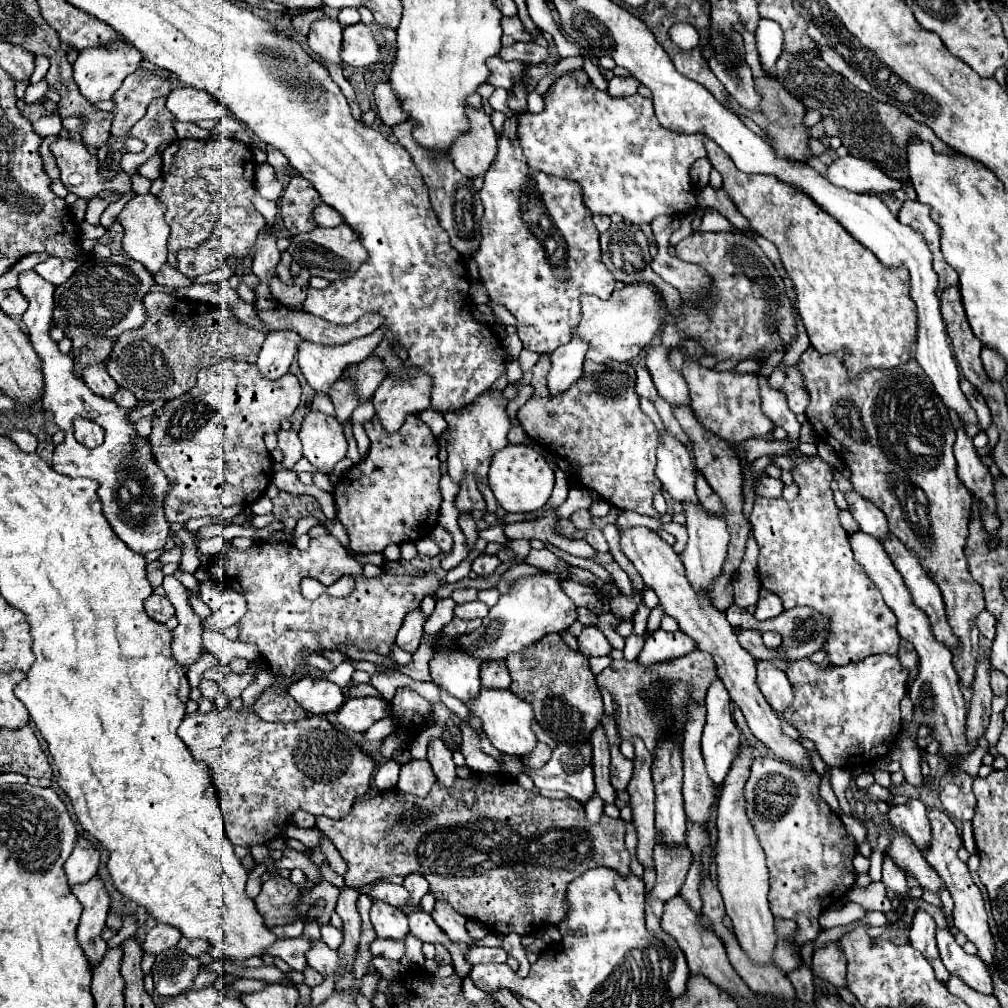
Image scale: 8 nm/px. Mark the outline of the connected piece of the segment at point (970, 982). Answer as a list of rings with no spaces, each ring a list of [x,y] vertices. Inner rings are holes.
[[[936,927],[936,945],[942,957],[942,963],[950,971],[950,975],[958,975],[968,987],[978,993],[990,995],[992,977],[988,967],[982,963],[978,955],[966,955],[964,949],[954,941],[954,935],[946,927]]]

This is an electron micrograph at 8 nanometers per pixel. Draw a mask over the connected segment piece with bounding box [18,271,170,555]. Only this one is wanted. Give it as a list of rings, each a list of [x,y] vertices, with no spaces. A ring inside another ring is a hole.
[[[24,271],[20,273],[20,293],[28,299],[28,309],[22,315],[24,325],[28,327],[30,341],[40,355],[44,363],[44,397],[42,397],[42,407],[50,409],[54,413],[56,425],[66,433],[64,443],[60,443],[54,449],[52,457],[52,467],[68,477],[88,477],[100,483],[98,497],[102,501],[102,511],[104,517],[108,519],[110,527],[114,533],[136,553],[144,555],[154,549],[162,549],[162,539],[170,533],[170,523],[164,517],[164,499],[170,491],[170,481],[162,473],[162,469],[156,465],[154,453],[150,449],[150,443],[142,437],[138,437],[134,423],[128,419],[132,409],[120,407],[112,399],[104,399],[74,375],[74,361],[70,355],[62,353],[58,349],[58,343],[52,341],[50,337],[50,323],[52,323],[52,313],[54,313],[54,289],[50,283],[44,283],[34,271]],[[76,417],[86,417],[94,423],[100,423],[104,429],[104,443],[96,449],[88,449],[80,445],[74,439],[74,419]],[[136,473],[140,481],[138,493],[130,491],[126,485],[126,475]]]

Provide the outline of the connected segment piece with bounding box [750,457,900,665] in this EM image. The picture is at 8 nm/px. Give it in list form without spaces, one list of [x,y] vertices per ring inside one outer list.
[[[794,457],[794,461],[798,463],[794,471],[794,483],[800,487],[798,499],[786,501],[786,499],[758,497],[750,515],[754,537],[760,547],[760,559],[758,559],[760,583],[782,599],[784,609],[808,605],[832,617],[832,631],[824,645],[824,651],[828,653],[828,661],[832,665],[858,663],[860,659],[866,659],[868,655],[876,653],[896,655],[900,643],[900,635],[896,631],[896,615],[892,615],[892,609],[884,603],[880,591],[876,591],[876,585],[868,579],[868,575],[864,575],[864,571],[860,571],[860,565],[854,561],[852,549],[848,547],[846,539],[848,533],[842,529],[838,521],[838,507],[832,497],[830,465],[820,457],[812,457],[810,461]]]

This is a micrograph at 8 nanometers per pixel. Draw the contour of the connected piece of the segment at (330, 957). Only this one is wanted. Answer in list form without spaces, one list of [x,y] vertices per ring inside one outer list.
[[[312,941],[310,949],[306,951],[306,961],[312,969],[316,969],[320,975],[332,975],[338,969],[338,953],[330,949],[324,941]]]

